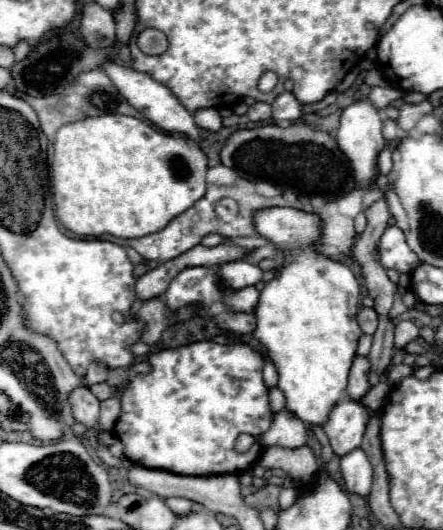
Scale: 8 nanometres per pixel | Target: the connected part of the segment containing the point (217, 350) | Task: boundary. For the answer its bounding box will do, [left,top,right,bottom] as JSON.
[112,341,274,475]

